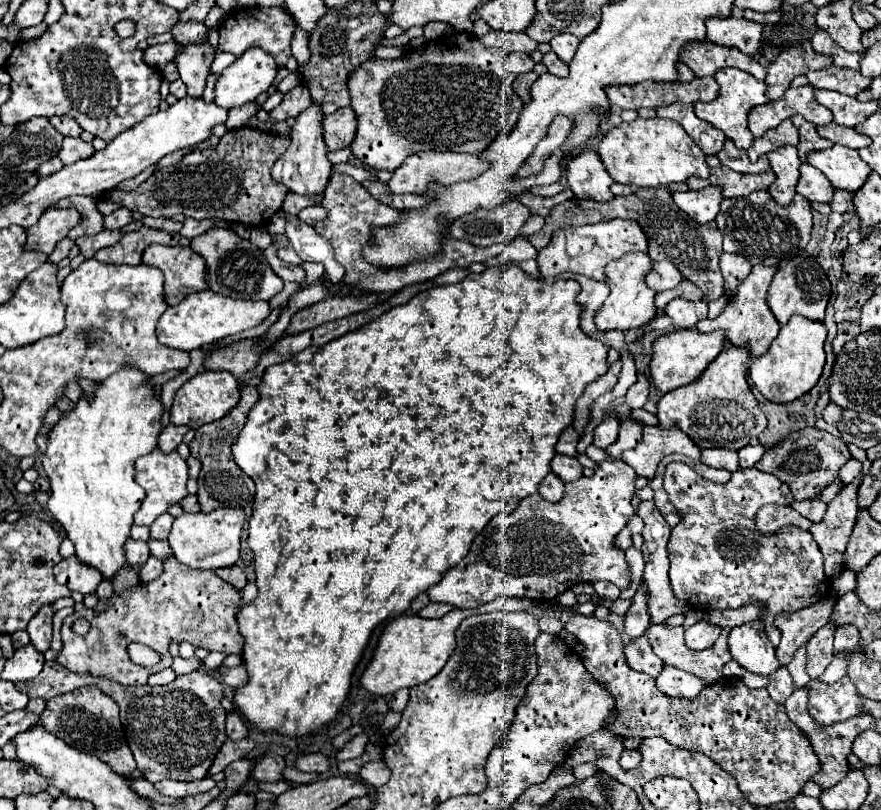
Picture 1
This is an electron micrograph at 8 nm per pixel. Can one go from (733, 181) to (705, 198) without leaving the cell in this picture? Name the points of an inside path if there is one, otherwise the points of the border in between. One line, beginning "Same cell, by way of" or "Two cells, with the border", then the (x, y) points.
Two cells, with the border (689, 190), (699, 191), (701, 190), (701, 188), (704, 188), (708, 185), (719, 185), (722, 188), (724, 198)

